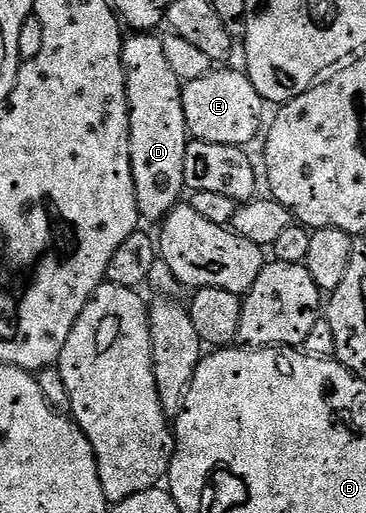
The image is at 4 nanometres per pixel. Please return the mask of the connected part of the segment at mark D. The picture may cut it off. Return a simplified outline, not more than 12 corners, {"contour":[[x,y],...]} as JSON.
{"contour":[[162,38],[123,41],[139,215],[183,201],[182,87]]}

